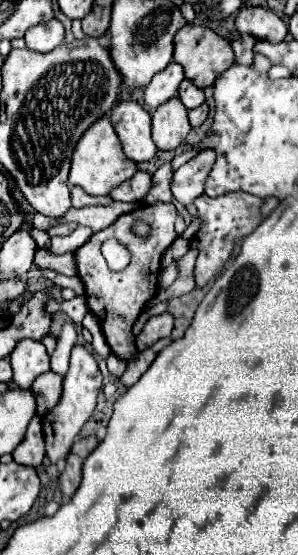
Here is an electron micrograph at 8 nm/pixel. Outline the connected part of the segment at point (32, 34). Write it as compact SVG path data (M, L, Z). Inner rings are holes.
M52 19L48 23L42 23L42 25L28 29L24 39L26 39L28 49L48 53L64 43L64 25L58 19Z

